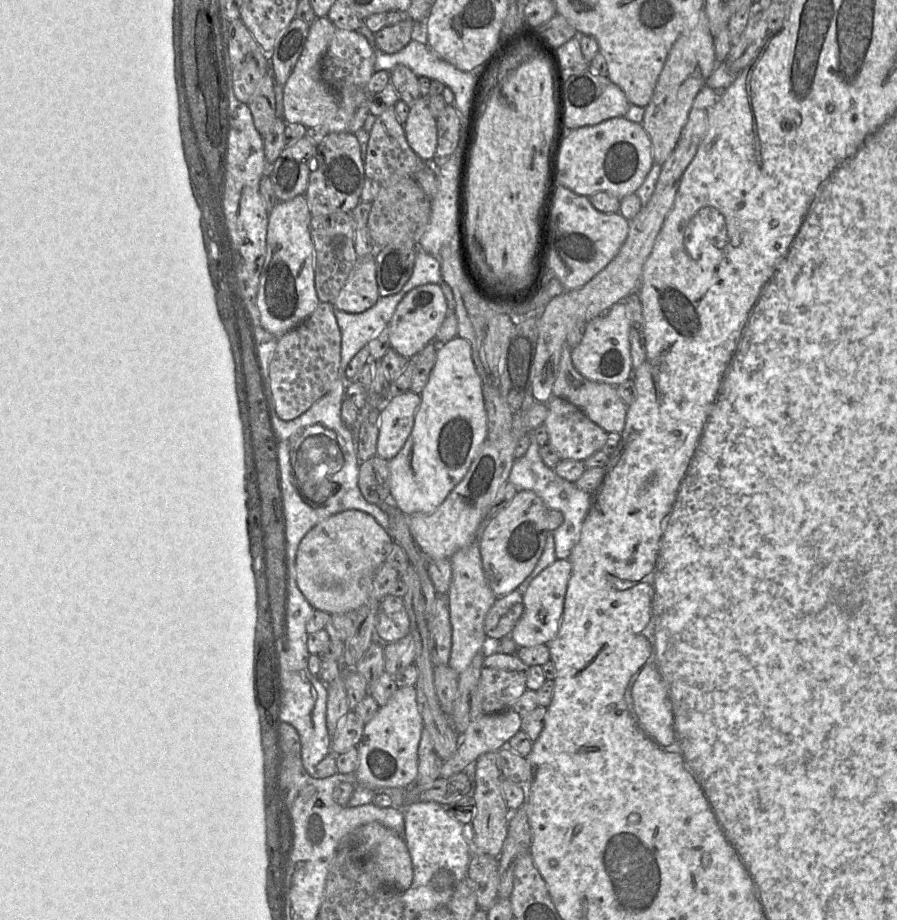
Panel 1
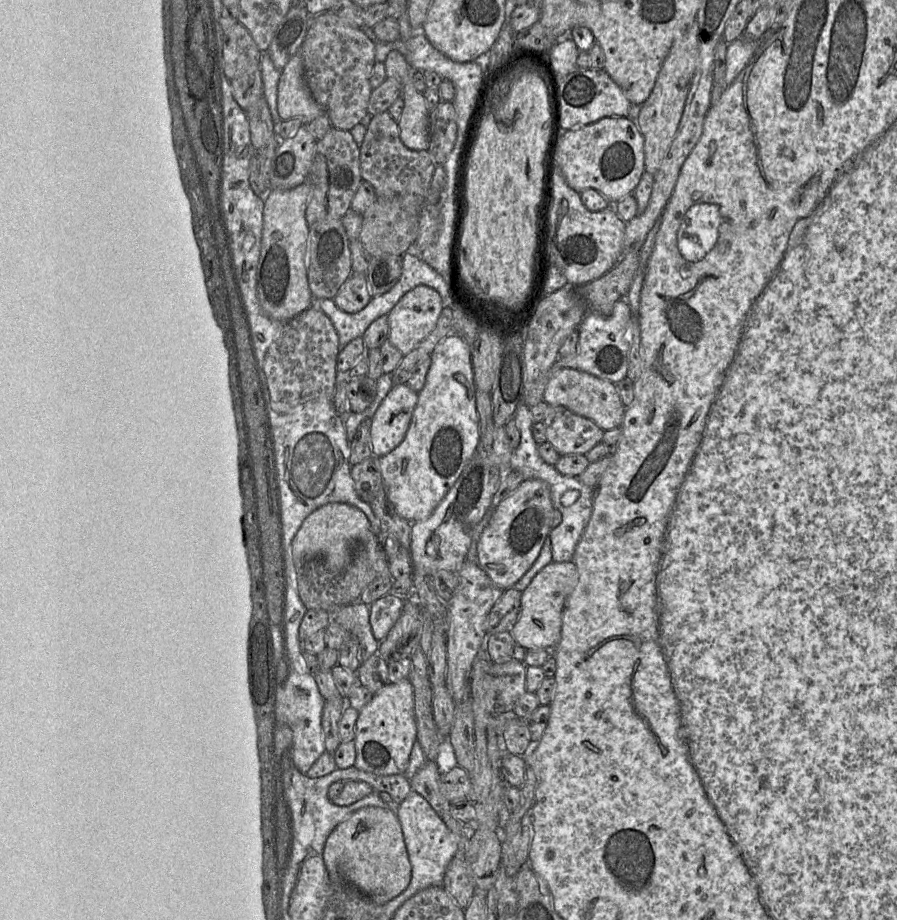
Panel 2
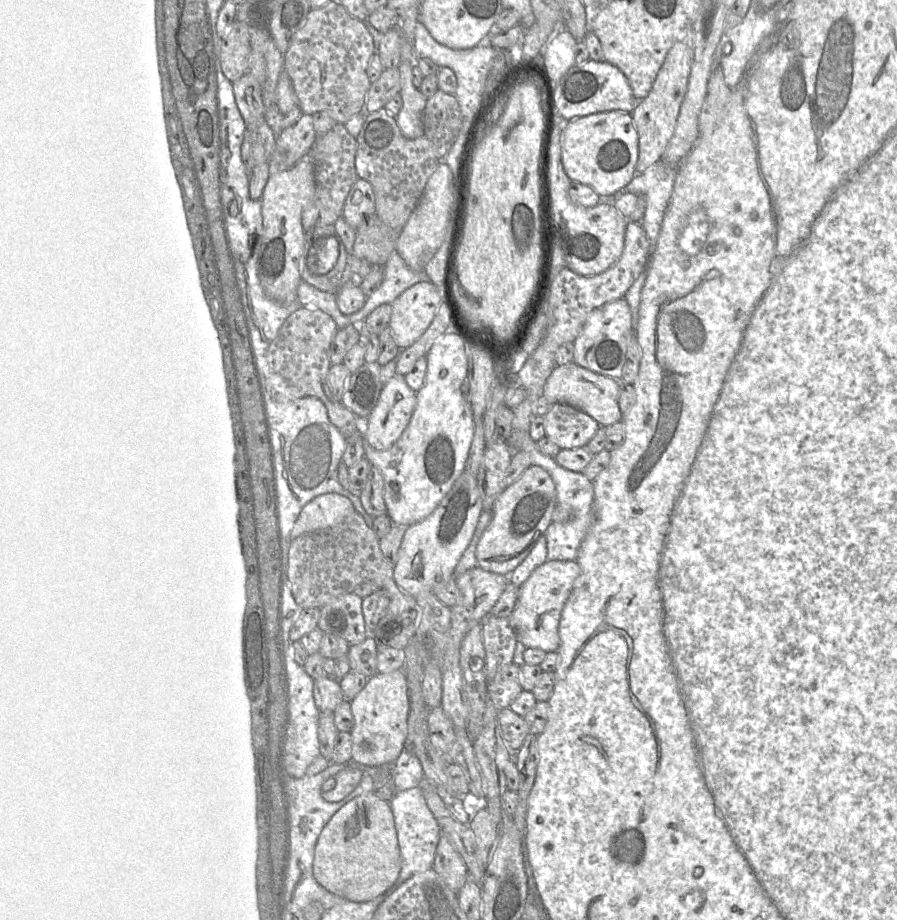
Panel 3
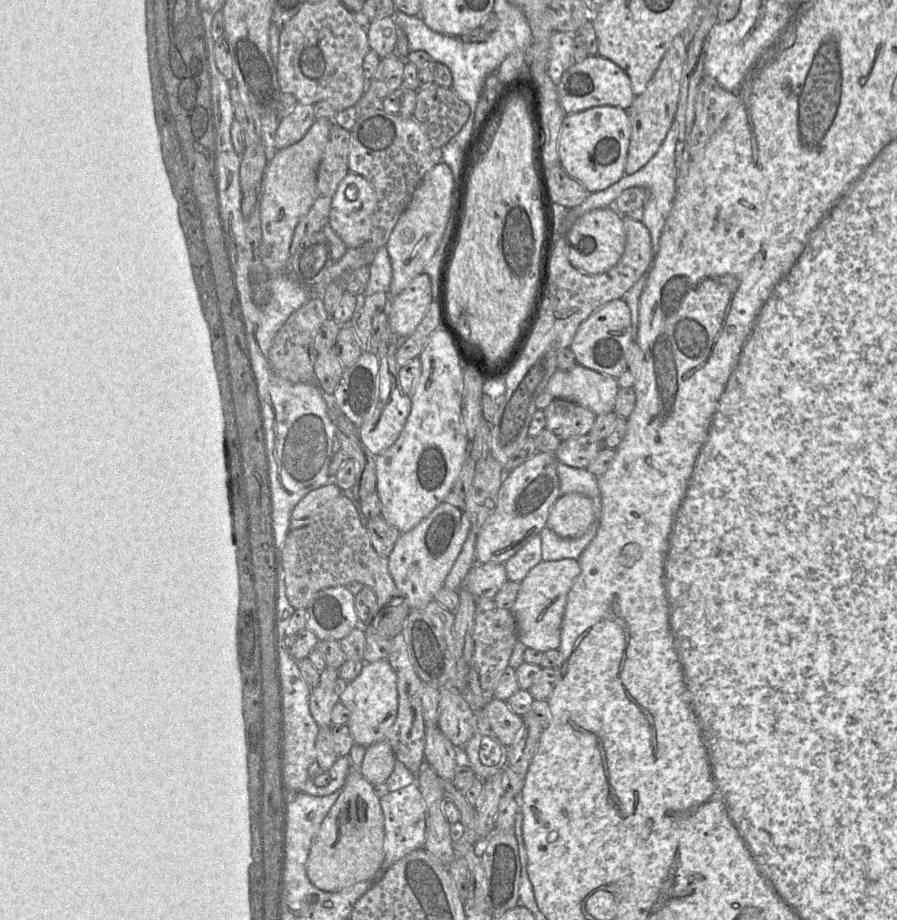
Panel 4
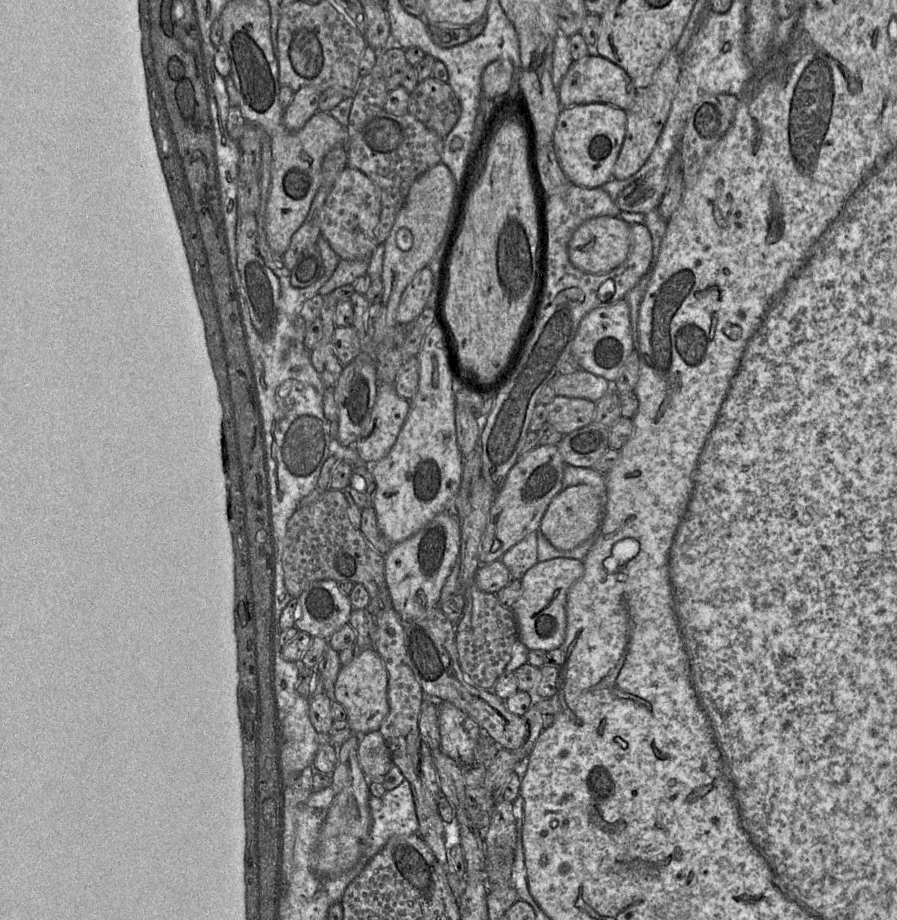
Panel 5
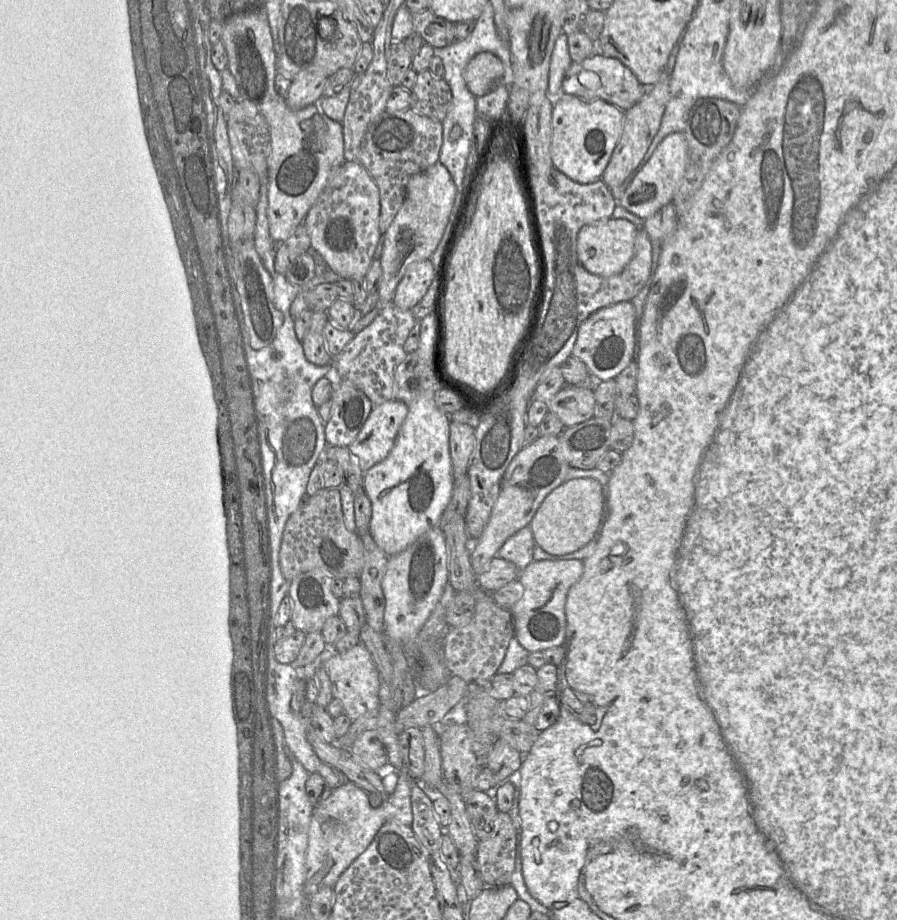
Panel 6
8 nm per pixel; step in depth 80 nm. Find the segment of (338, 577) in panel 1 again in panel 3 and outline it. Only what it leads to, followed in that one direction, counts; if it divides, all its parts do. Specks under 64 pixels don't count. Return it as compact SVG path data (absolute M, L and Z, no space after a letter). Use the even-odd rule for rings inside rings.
M337 493L315 497L301 510L290 538L325 530L341 524L346 517L356 512L351 501Z

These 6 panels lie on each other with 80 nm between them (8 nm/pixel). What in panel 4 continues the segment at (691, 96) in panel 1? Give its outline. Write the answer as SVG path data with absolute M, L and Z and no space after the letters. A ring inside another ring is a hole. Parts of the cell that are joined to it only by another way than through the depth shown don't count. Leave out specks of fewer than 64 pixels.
M677 36L669 46L646 90L635 96L631 107L625 110L629 117L631 134L624 174L633 174L645 166L657 153L667 136L675 119L686 59L687 48L684 38Z

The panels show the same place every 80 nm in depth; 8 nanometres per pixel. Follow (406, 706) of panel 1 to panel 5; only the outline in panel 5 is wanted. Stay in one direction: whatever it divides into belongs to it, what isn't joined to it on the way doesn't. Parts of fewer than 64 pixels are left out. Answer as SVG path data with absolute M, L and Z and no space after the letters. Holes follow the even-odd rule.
M374 648L361 650L349 664L342 666L334 686L334 700L341 703L354 734L365 735L378 731L389 713L388 673L381 656Z

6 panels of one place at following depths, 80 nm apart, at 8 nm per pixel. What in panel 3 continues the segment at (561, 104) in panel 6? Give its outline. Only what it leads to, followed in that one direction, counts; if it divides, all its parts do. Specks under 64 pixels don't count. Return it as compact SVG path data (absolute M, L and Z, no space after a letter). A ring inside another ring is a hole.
M609 111L565 122L561 138L561 161L572 182L590 186L600 197L613 197L635 176L639 138L631 113Z

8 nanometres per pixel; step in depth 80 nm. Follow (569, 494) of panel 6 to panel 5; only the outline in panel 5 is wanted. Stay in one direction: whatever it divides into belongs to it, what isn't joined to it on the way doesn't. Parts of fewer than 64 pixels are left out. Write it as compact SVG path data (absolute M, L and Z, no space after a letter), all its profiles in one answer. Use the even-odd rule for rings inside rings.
M588 484L563 488L550 502L543 515L539 531L558 550L572 550L599 530L603 518L603 506L596 490Z

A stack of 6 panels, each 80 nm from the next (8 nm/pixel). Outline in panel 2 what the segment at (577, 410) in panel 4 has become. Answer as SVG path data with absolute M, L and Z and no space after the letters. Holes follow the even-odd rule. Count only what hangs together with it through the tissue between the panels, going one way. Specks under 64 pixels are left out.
M561 405L549 406L542 422L547 441L561 456L585 455L601 442L604 435L604 431L592 420Z

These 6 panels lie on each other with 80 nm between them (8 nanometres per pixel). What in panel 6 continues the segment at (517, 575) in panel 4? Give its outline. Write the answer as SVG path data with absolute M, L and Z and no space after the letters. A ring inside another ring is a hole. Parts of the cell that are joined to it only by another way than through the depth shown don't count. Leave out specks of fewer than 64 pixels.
M525 526L505 541L497 555L513 563L521 572L533 561L534 545L532 531Z

